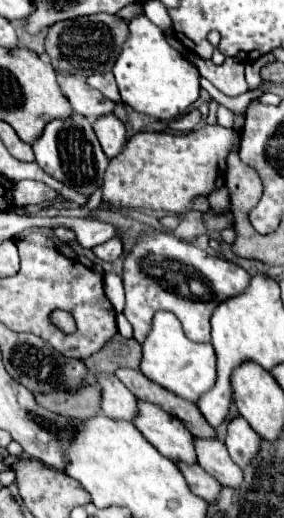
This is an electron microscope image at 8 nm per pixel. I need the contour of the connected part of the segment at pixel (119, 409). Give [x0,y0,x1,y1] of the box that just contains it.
[98,374,138,422]

